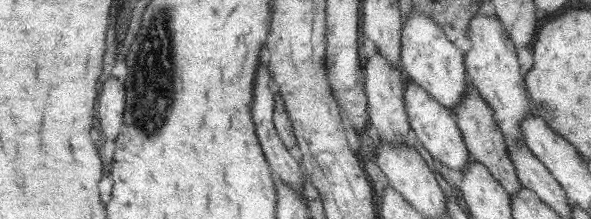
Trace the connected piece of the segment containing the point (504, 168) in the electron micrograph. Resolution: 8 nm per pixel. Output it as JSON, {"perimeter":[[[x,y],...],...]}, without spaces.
{"perimeter":[[[476,88],[473,90],[467,89],[467,96],[464,96],[460,105],[455,106],[453,112],[471,157],[486,166],[490,170],[490,174],[500,182],[511,197],[516,192],[520,192],[522,183],[518,179],[516,169],[509,156],[508,148],[510,147],[506,145],[504,135],[494,121],[490,106],[480,97]]]}

